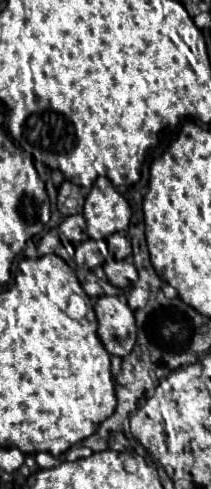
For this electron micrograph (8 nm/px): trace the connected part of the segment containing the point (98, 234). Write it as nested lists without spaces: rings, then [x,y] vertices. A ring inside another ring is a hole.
[[[98,178],[86,197],[84,220],[92,240],[108,238],[110,234],[128,230],[132,208],[128,200],[112,186],[108,178]]]

